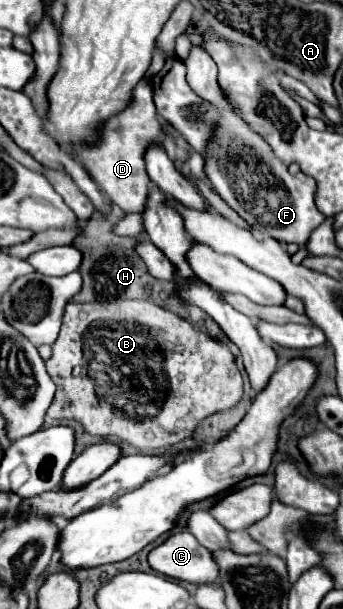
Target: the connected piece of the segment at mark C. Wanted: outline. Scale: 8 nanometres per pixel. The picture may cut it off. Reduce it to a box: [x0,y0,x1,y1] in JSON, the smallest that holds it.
[148,531,220,585]

